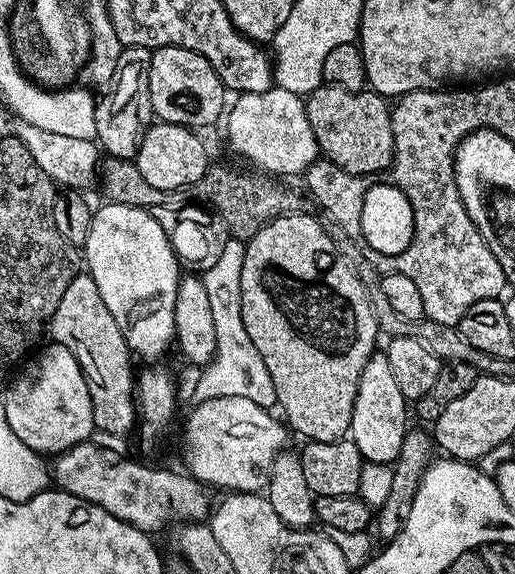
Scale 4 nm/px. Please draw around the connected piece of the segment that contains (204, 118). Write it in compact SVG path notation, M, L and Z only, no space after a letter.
M177 46L157 48L152 51L151 65L149 66L149 98L151 99L152 113L162 123L180 124L192 130L204 130L203 128L217 123L218 120L220 123L225 112L223 96L225 97L225 89L221 78L217 78L213 66L209 66L209 62L205 62L205 58L201 58L201 54Z

